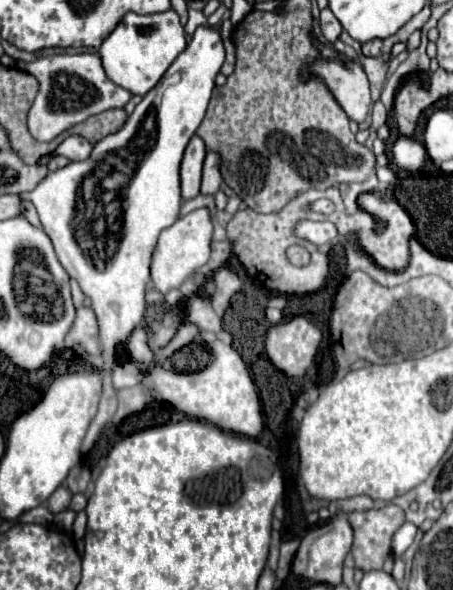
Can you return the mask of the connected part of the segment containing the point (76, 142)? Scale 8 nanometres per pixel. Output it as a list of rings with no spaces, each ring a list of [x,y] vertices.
[[[69,136],[55,150],[55,154],[67,156],[69,160],[85,160],[85,158],[89,158],[91,150],[93,150],[93,146],[85,138],[81,138],[81,136]]]

